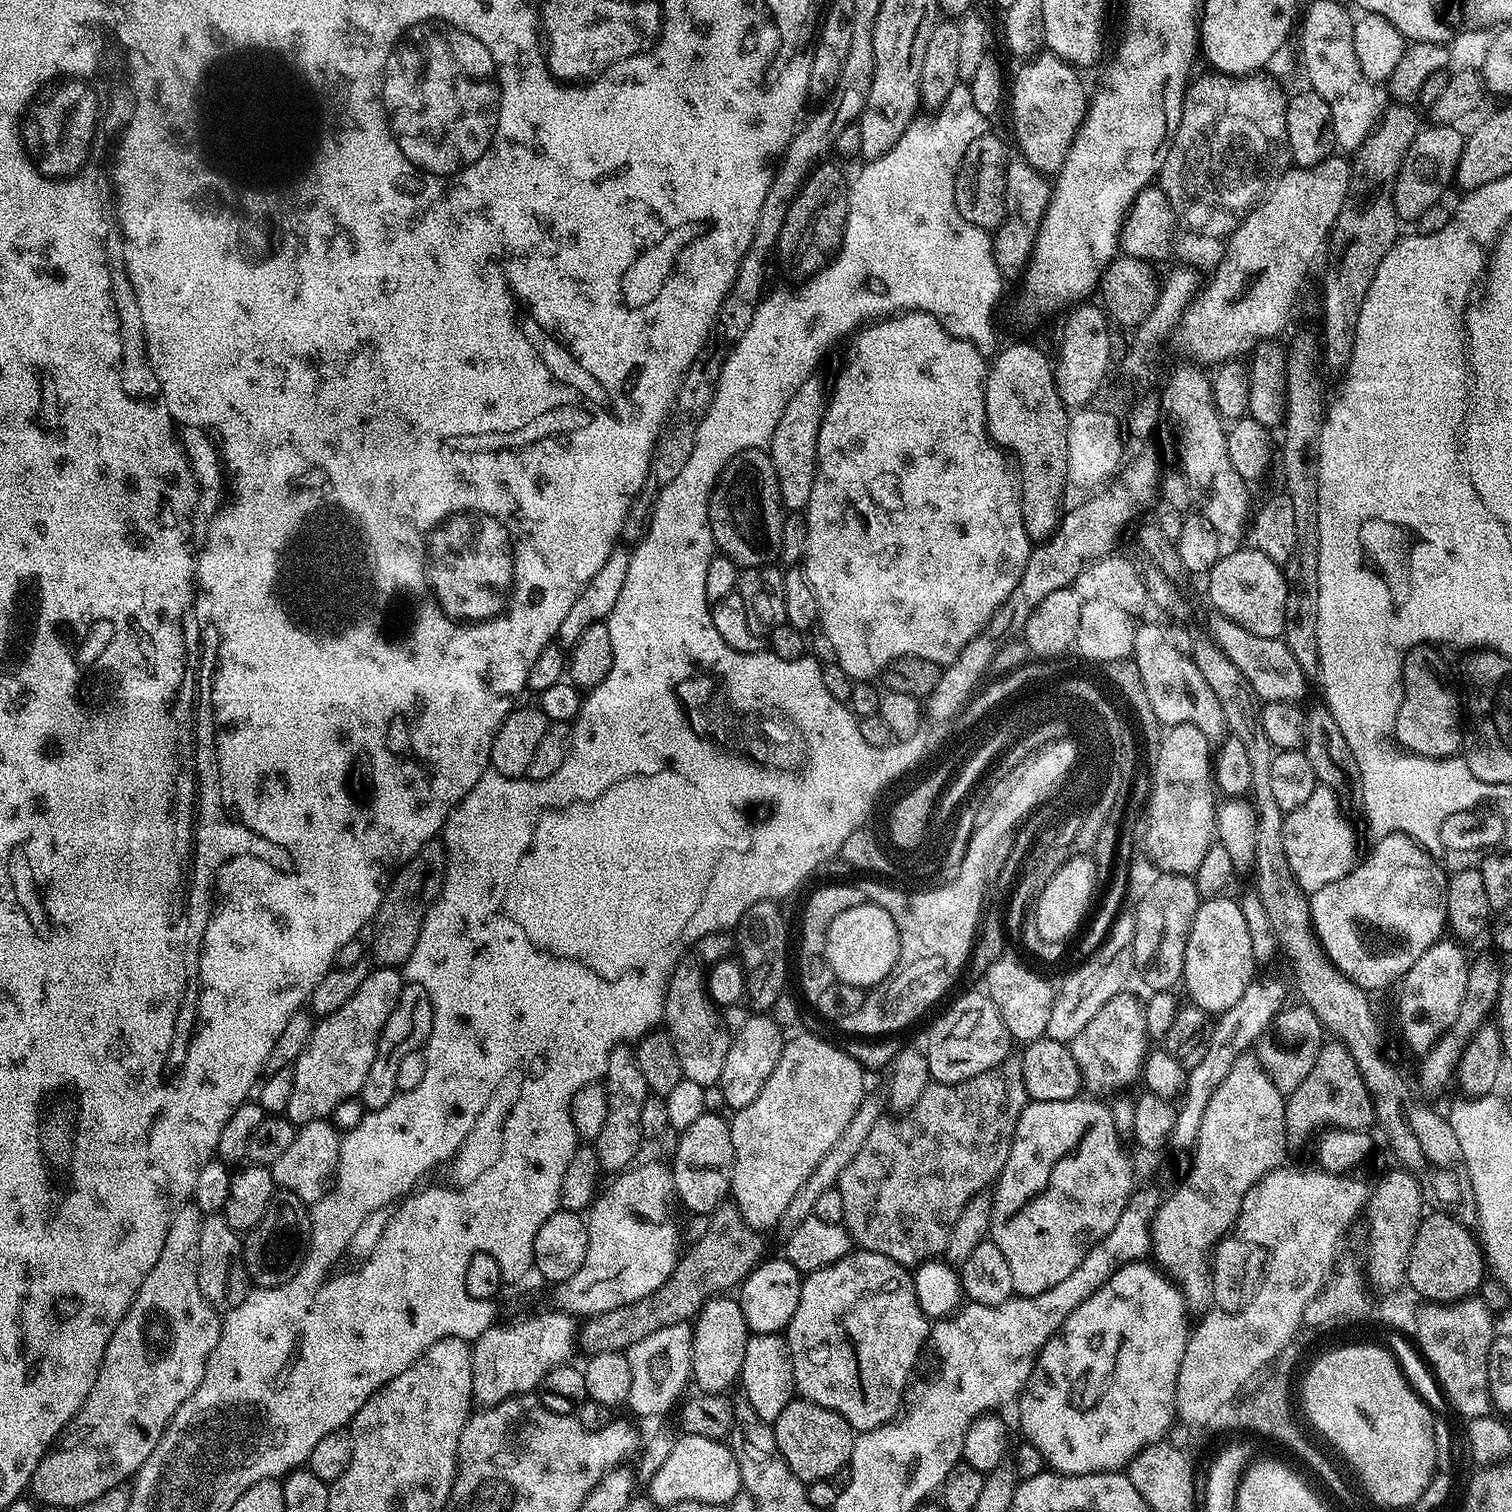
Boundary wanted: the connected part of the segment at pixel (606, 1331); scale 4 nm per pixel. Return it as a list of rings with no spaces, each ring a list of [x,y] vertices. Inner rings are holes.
[[[735,1203],[719,1204],[709,1215],[706,1232],[693,1239],[688,1244],[689,1248],[687,1245],[683,1249],[673,1272],[662,1282],[662,1286],[658,1286],[640,1301],[618,1306],[617,1309],[597,1316],[589,1316],[579,1325],[579,1351],[581,1348],[585,1357],[607,1352],[627,1353],[634,1342],[654,1334],[654,1330],[695,1321],[707,1300],[735,1289],[752,1273],[765,1255],[764,1239],[761,1233],[745,1222]]]

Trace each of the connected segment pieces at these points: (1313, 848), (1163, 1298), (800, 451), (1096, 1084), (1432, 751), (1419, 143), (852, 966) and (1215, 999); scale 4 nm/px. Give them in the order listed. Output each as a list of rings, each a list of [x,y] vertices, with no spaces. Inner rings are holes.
[[[1317,786],[1298,810],[1284,816],[1286,857],[1298,886],[1307,894],[1342,878],[1358,863],[1356,832],[1340,809],[1341,797],[1331,788]]]
[[[1137,1262],[1122,1266],[1110,1278],[1110,1282],[1102,1285],[1078,1310],[1066,1318],[1066,1322],[1052,1335],[1050,1342],[1040,1351],[1040,1357],[1036,1359],[1034,1370],[1028,1379],[1028,1385],[1018,1397],[1020,1404],[1020,1432],[1025,1441],[1042,1454],[1045,1465],[1051,1471],[1059,1472],[1061,1476],[1081,1476],[1082,1474],[1094,1474],[1095,1472],[1118,1472],[1127,1469],[1133,1458],[1151,1444],[1161,1443],[1171,1426],[1172,1420],[1177,1419],[1176,1415],[1176,1383],[1178,1382],[1178,1366],[1182,1366],[1182,1354],[1186,1350],[1190,1323],[1188,1324],[1189,1313],[1186,1311],[1184,1296],[1180,1289],[1160,1271],[1159,1268],[1148,1262]]]
[[[810,378],[802,382],[798,390],[794,390],[794,398],[786,402],[786,410],[782,410],[782,418],[778,418],[778,426],[774,426],[770,455],[774,462],[774,470],[778,474],[780,500],[785,509],[804,510],[810,502],[810,490],[814,490],[816,477],[818,430],[824,417],[825,407],[825,389],[823,392],[816,378]]]
[[[1125,990],[1114,998],[1110,998],[1110,1002],[1106,1002],[1106,1006],[1102,1006],[1102,1010],[1098,1010],[1098,1014],[1094,1014],[1094,1018],[1090,1018],[1090,1022],[1086,1022],[1086,1027],[1070,1042],[1074,1062],[1078,1064],[1080,1071],[1080,1083],[1087,1091],[1088,1088],[1092,1091],[1089,1093],[1116,1092],[1112,1094],[1120,1094],[1123,1093],[1120,1092],[1123,1088],[1128,1088],[1135,1080],[1137,1083],[1141,1079],[1144,1060],[1150,1051],[1150,1037],[1146,1028],[1144,1000],[1141,997],[1131,996],[1130,993],[1131,991]]]
[[[1416,645],[1404,656],[1404,693],[1396,715],[1394,740],[1413,756],[1440,762],[1443,756],[1455,757],[1461,751],[1466,735],[1462,727],[1462,700],[1456,697],[1448,681],[1448,668],[1435,647]]]
[[[1432,124],[1421,127],[1414,142],[1410,142],[1410,150],[1406,150],[1406,158],[1402,158],[1402,166],[1396,175],[1394,186],[1394,206],[1396,215],[1401,221],[1415,222],[1419,216],[1426,214],[1430,206],[1441,203],[1444,191],[1456,178],[1456,167],[1462,158],[1465,133],[1451,124]]]
[[[867,902],[858,906],[850,906],[850,910],[842,910],[834,922],[830,922],[830,930],[826,934],[826,946],[824,957],[833,970],[837,981],[847,984],[849,989],[871,990],[878,984],[884,983],[885,978],[894,970],[898,962],[898,926],[894,918],[882,906],[869,904]]]
[[[1228,894],[1216,896],[1198,906],[1186,942],[1182,984],[1188,987],[1188,996],[1192,999],[1189,1001],[1209,1014],[1230,1010],[1230,1006],[1246,994],[1246,986],[1254,979],[1252,971],[1258,968],[1250,950],[1246,918],[1242,918],[1239,903],[1230,897]]]

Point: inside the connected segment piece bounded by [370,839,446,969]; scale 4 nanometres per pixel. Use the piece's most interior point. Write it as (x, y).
(405, 904)

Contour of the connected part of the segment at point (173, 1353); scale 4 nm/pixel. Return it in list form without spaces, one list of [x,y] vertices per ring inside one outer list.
[[[195,1202],[183,1204],[174,1214],[170,1230],[166,1230],[162,1254],[158,1254],[154,1270],[146,1274],[146,1282],[142,1282],[130,1310],[126,1310],[122,1322],[118,1322],[86,1402],[54,1447],[44,1455],[42,1462],[38,1462],[38,1470],[34,1470],[30,1492],[41,1505],[79,1510],[86,1502],[94,1502],[110,1489],[131,1481],[146,1458],[150,1458],[154,1446],[158,1446],[178,1406],[182,1406],[182,1402],[186,1402],[202,1382],[208,1355],[218,1344],[222,1323],[221,1313],[202,1298],[198,1286],[198,1241],[202,1239],[204,1218],[205,1213],[198,1210]]]

